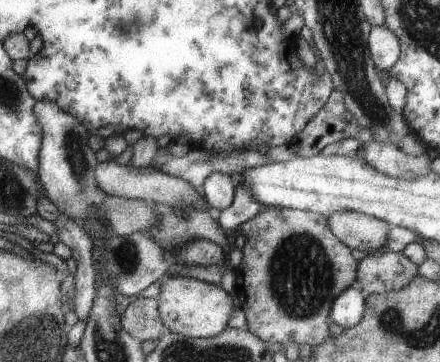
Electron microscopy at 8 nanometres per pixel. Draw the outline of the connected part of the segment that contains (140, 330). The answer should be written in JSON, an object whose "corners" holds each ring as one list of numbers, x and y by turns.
{"corners":[[137,297,127,306,122,316,122,327,142,341,159,341,164,322,158,311,158,302,153,297]]}

